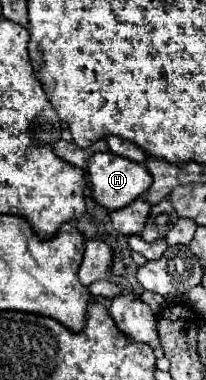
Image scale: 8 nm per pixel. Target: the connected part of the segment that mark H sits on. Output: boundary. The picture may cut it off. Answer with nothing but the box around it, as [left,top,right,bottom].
[87,153,151,211]

